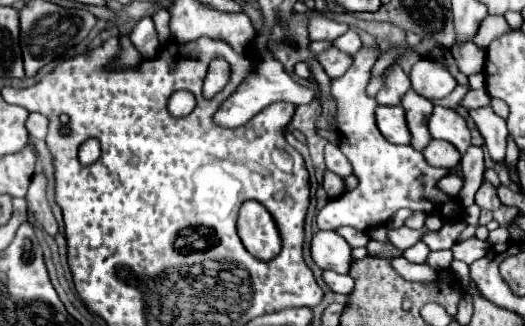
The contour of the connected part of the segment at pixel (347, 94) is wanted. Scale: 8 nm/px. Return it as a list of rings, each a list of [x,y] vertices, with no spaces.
[[[362,48],[354,56],[354,64],[342,76],[330,82],[330,92],[338,102],[338,128],[340,128],[340,150],[352,164],[352,174],[358,178],[358,186],[338,198],[330,198],[326,206],[318,212],[316,224],[320,230],[336,230],[338,226],[352,226],[356,230],[372,230],[376,226],[388,224],[388,220],[400,210],[410,208],[416,212],[426,212],[430,216],[440,216],[444,222],[456,220],[460,216],[460,204],[456,198],[448,196],[438,188],[438,180],[448,176],[450,170],[428,166],[418,150],[412,146],[390,144],[382,138],[374,122],[374,108],[378,102],[366,96],[366,84],[370,80],[370,70],[378,54],[374,50]]]

